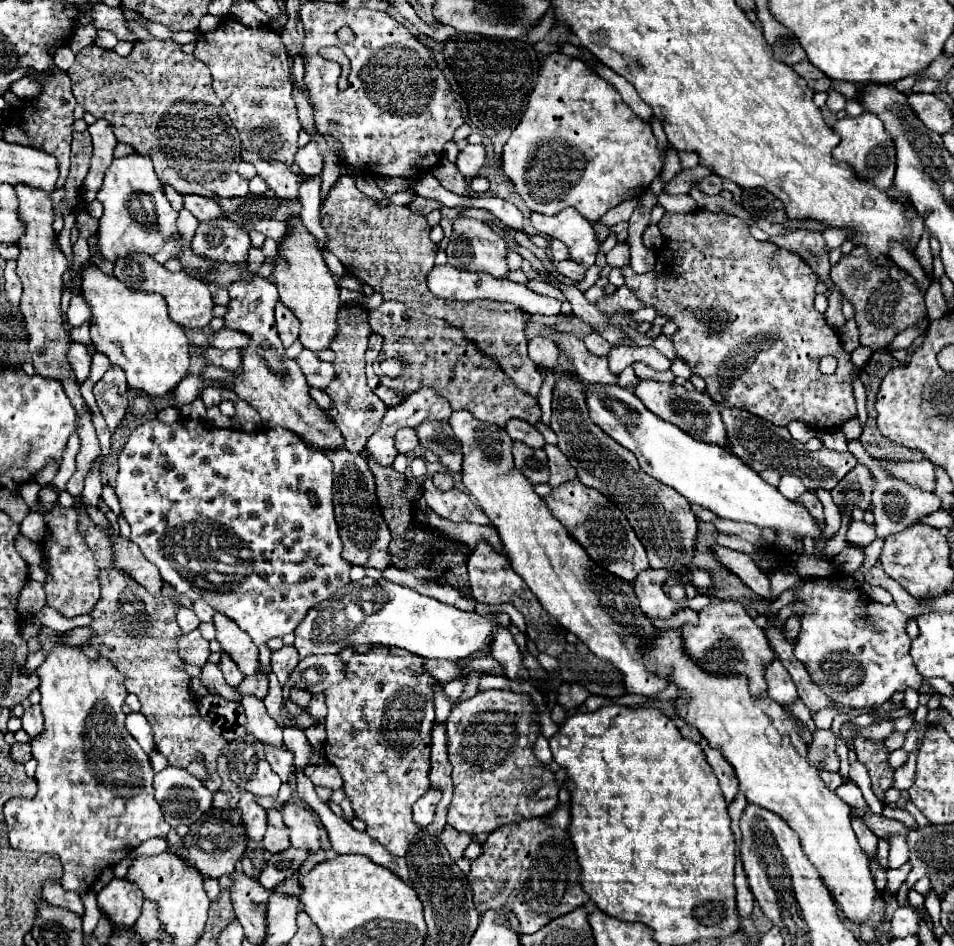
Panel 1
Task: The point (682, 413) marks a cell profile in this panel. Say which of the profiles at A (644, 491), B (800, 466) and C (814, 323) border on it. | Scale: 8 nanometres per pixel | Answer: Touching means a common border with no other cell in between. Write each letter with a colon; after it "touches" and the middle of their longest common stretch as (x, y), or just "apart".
A: apart
B: touches (724, 424)
C: touches (710, 397)

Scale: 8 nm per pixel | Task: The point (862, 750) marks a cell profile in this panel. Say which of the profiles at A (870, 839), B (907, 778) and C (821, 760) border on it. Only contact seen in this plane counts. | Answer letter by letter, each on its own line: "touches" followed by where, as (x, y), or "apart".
A: apart
B: touches (893, 778)
C: apart

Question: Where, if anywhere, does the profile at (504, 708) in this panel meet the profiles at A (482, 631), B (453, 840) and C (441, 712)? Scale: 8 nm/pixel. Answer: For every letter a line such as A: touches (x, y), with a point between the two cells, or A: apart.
A: apart
B: touches (459, 831)
C: touches (449, 713)

